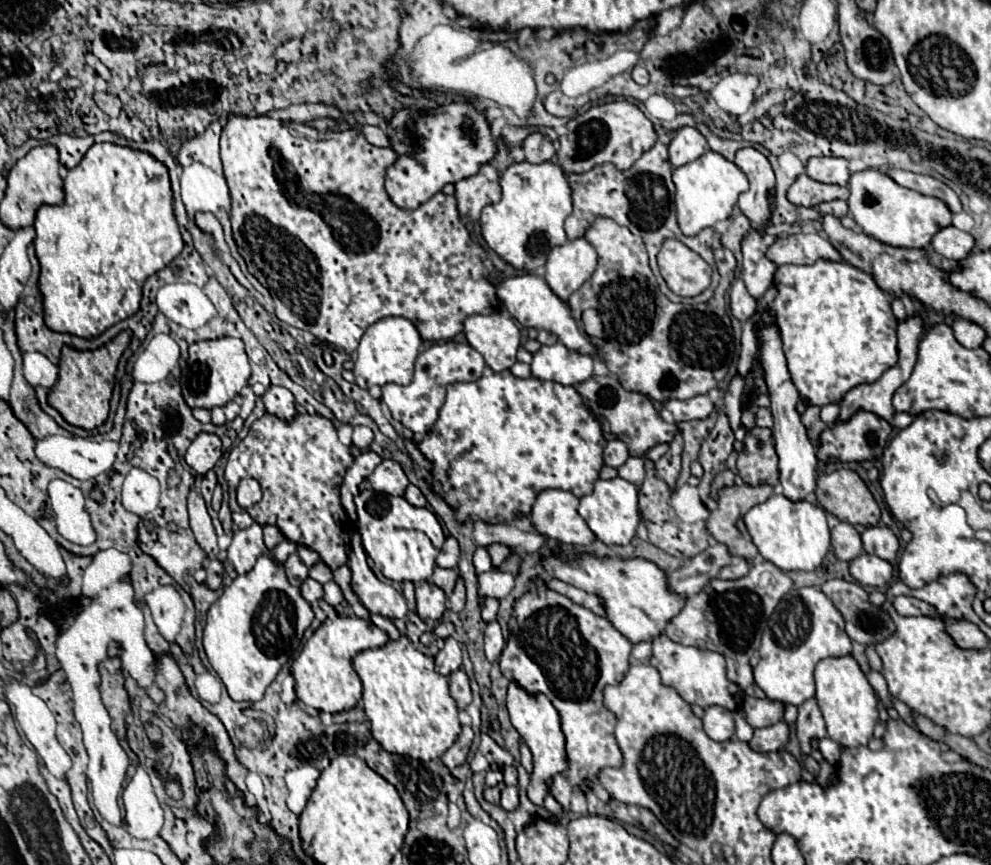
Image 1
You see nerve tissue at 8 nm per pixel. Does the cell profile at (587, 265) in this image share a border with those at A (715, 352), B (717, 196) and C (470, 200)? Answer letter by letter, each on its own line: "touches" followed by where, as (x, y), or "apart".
A: touches (594, 268)
B: apart
C: apart

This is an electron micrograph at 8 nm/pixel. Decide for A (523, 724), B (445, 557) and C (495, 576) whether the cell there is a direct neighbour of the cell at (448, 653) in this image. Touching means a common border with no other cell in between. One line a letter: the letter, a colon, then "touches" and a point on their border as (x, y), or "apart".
A: apart
B: apart
C: apart

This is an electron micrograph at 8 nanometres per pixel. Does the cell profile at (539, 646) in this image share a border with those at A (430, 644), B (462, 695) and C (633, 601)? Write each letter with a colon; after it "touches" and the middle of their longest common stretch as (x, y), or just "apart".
A: apart
B: apart
C: touches (618, 630)

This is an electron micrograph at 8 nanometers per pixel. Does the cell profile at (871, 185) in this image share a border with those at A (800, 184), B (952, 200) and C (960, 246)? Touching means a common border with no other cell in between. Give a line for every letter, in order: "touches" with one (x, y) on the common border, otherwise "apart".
A: touches (848, 194)
B: touches (919, 192)
C: touches (937, 231)

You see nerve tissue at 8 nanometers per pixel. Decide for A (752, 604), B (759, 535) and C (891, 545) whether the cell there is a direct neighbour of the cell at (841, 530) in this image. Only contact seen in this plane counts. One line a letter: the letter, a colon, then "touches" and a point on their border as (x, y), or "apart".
A: apart
B: touches (830, 537)
C: touches (862, 542)

